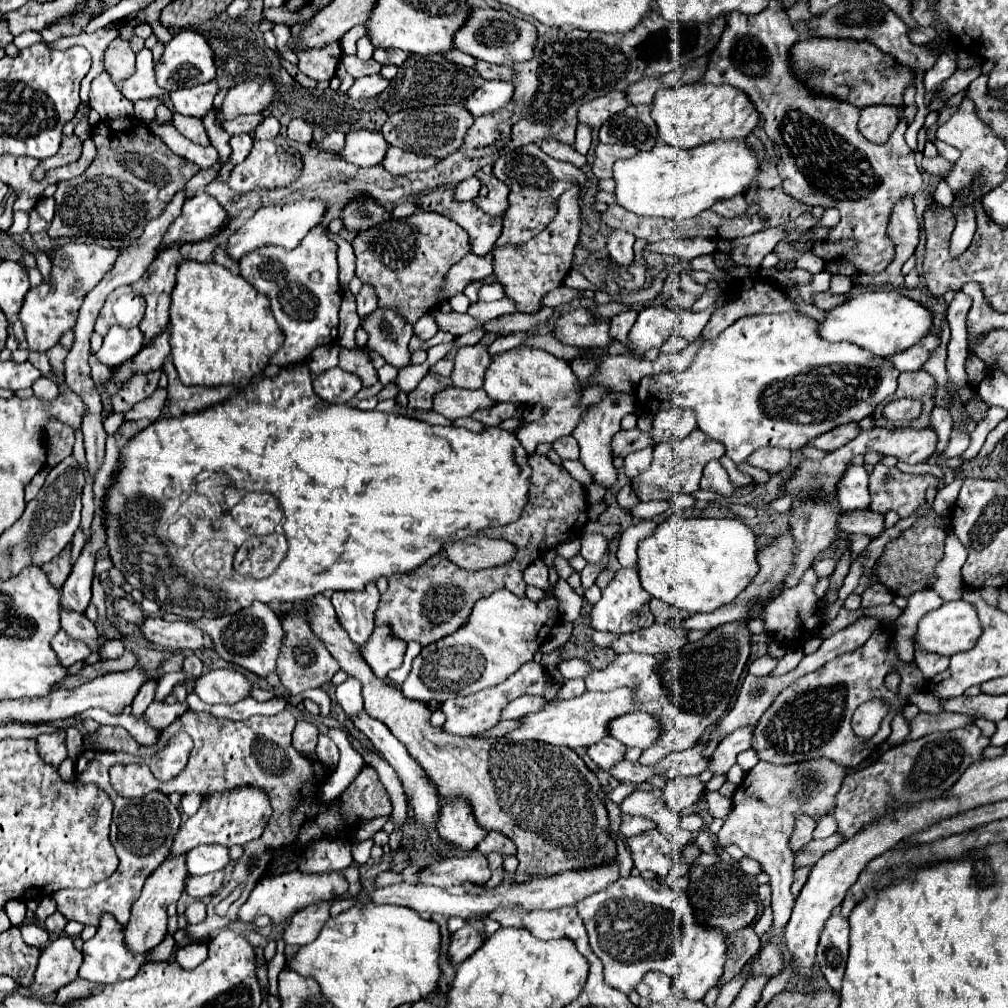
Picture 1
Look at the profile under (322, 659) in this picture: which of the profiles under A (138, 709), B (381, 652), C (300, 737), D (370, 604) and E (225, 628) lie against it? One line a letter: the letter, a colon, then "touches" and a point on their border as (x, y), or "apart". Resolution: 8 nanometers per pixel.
A: apart
B: apart
C: apart
D: apart
E: touches (281, 643)

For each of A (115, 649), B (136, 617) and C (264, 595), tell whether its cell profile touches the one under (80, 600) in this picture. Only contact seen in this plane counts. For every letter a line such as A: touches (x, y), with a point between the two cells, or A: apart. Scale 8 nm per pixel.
A: apart
B: apart
C: touches (103, 527)

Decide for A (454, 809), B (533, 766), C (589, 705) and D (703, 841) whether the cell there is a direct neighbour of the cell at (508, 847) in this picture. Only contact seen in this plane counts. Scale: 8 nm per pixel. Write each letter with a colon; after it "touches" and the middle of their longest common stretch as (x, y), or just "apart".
A: touches (481, 841)
B: touches (507, 837)
C: apart
D: apart

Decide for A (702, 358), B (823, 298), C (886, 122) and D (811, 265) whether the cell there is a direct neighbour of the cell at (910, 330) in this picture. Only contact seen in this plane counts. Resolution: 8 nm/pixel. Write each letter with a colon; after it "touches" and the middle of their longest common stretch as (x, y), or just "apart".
A: touches (850, 342)
B: touches (836, 306)
C: apart
D: apart

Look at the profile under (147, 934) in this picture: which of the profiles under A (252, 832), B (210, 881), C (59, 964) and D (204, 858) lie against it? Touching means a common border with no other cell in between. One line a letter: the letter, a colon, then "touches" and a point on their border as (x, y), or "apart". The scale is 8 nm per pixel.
A: touches (175, 856)
B: touches (183, 882)
C: apart
D: touches (185, 864)

